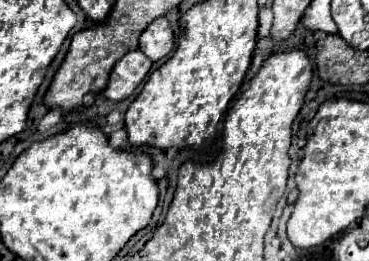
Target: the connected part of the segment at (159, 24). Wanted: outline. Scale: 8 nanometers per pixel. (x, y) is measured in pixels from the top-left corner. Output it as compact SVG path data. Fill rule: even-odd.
M167 18L155 20L139 38L139 50L153 62L165 58L175 48L175 34Z

